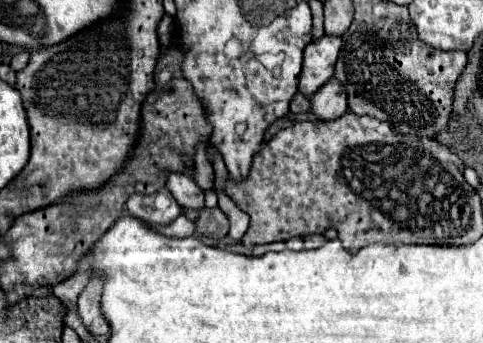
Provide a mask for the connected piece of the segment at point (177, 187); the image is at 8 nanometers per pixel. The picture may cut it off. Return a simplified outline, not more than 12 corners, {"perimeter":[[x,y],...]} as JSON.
{"perimeter":[[186,173],[166,183],[184,209],[204,209],[204,191]]}

